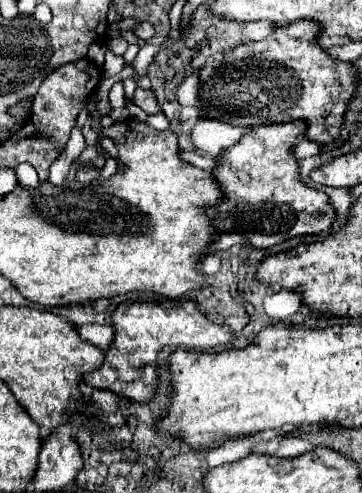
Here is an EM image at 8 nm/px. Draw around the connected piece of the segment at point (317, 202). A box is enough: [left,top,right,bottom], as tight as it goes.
[204,120,334,248]

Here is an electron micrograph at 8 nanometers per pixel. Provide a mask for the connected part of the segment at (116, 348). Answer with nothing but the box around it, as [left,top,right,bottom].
[106,300,231,402]

